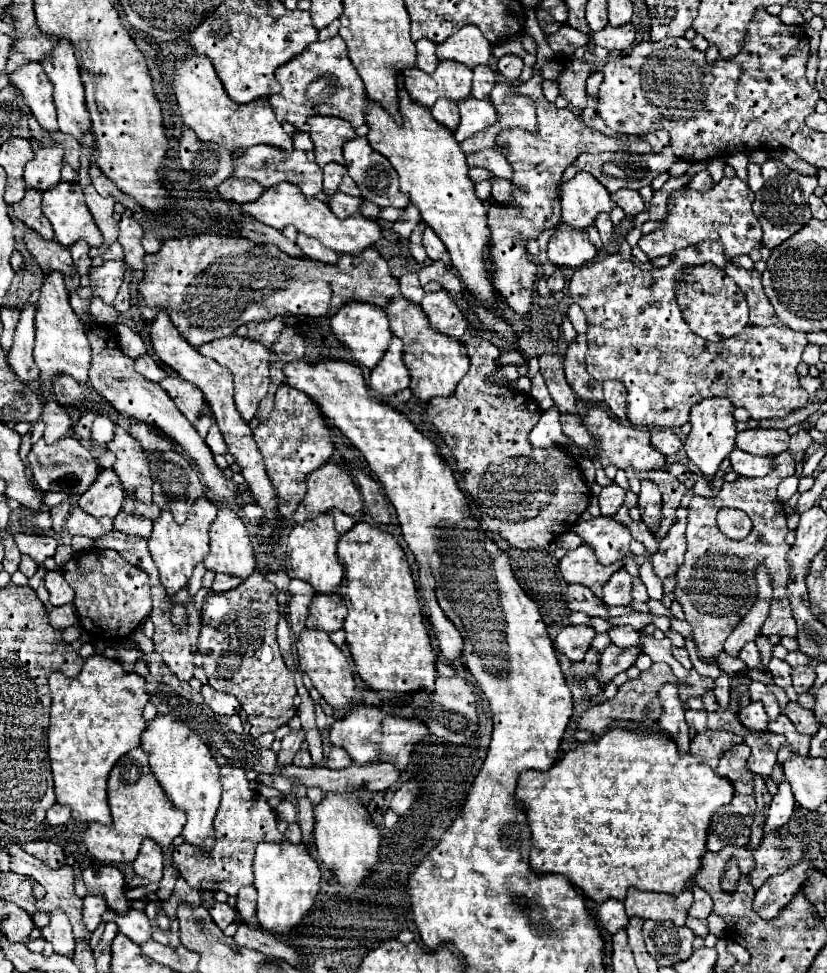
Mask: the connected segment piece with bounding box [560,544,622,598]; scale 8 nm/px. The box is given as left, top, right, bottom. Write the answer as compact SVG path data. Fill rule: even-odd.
M586 544L578 546L576 550L568 550L566 556L560 560L560 572L568 584L584 584L588 586L598 598L602 596L602 586L608 578L622 568L622 560L602 566L598 564L594 550Z

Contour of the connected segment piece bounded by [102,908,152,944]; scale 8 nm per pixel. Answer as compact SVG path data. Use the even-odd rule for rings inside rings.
M130 908L130 912L126 916L119 916L112 912L112 910L107 910L102 916L102 921L105 923L109 921L116 922L118 930L122 934L126 934L130 940L134 940L136 944L144 944L146 940L152 938L150 922L148 922L146 914L140 912L140 910Z

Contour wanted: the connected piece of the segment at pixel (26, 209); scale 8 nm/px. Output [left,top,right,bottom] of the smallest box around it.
[12,190,54,240]

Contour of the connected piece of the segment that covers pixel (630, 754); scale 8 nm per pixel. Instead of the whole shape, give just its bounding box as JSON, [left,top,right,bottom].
[516,728,734,904]

